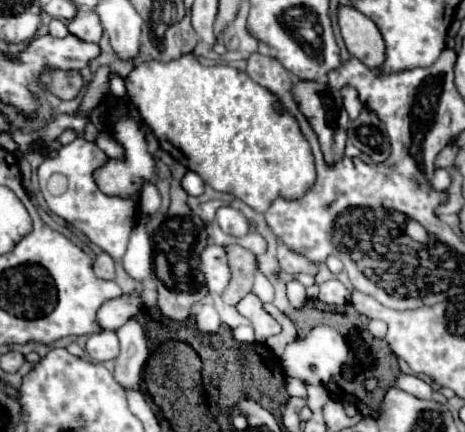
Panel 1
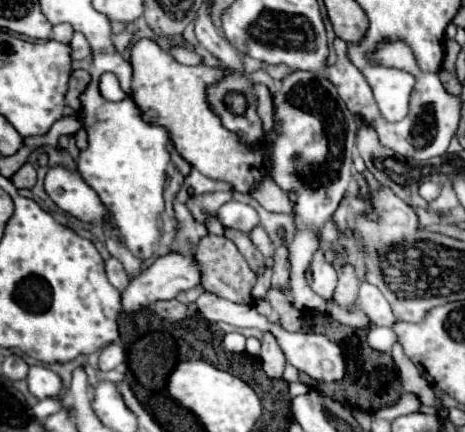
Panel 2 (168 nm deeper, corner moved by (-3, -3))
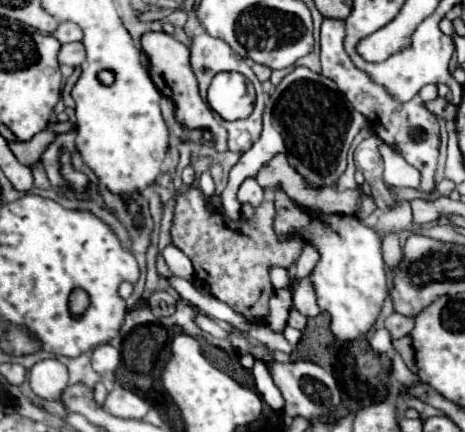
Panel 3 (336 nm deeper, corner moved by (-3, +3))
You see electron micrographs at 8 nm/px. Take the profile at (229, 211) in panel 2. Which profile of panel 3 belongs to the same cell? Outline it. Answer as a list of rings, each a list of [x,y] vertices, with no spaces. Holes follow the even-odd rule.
[[[248,177],[242,181],[242,185],[238,189],[238,201],[250,203],[252,207],[256,207],[256,205],[260,205],[260,201],[264,201],[264,189],[256,183],[254,177]]]

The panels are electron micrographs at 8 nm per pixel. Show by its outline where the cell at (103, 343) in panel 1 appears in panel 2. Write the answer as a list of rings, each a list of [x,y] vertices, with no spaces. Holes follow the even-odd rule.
[[[112,343],[112,345],[108,345],[108,347],[104,347],[100,351],[98,369],[110,371],[110,369],[116,369],[124,361],[126,361],[126,349],[122,345],[118,345],[118,343]]]

